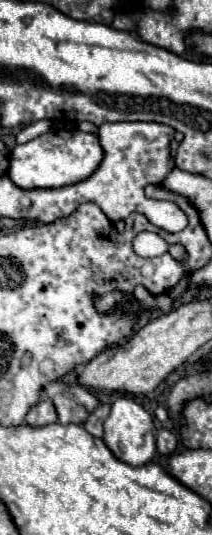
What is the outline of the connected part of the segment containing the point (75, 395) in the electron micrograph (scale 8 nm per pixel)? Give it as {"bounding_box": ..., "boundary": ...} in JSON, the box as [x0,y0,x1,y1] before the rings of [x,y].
{"bounding_box":[45,380,99,424],"boundary":[[[57,380],[51,382],[45,392],[53,400],[61,424],[83,424],[87,420],[87,412],[93,412],[99,404],[87,388],[77,384],[63,384]]]}

